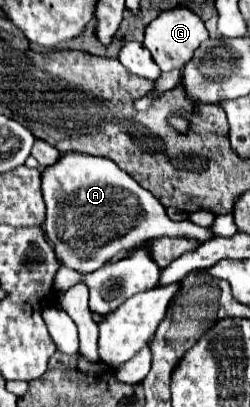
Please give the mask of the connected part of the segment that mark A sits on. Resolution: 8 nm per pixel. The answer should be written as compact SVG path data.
M68 152L60 162L42 170L42 194L46 202L44 232L50 238L58 260L80 274L90 274L104 266L120 250L134 248L162 236L188 236L206 242L214 235L192 222L172 222L164 206L124 170L104 156Z

